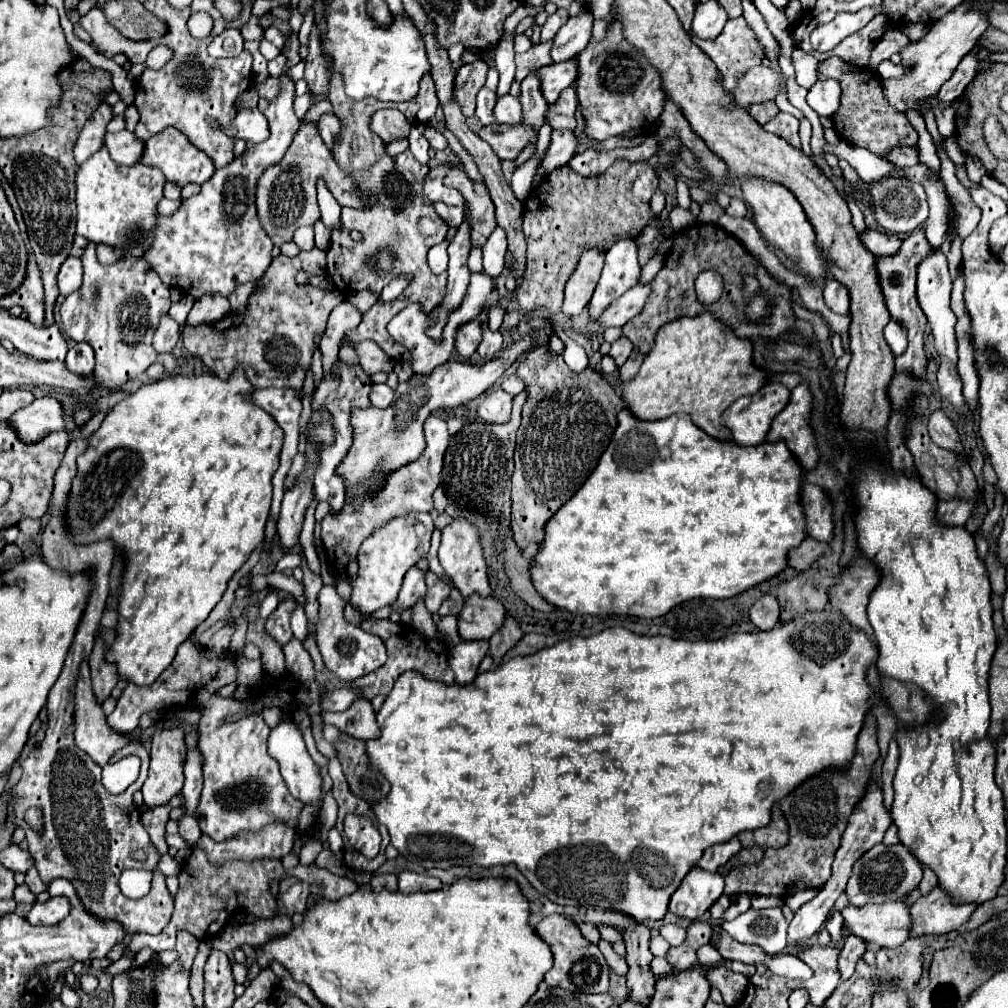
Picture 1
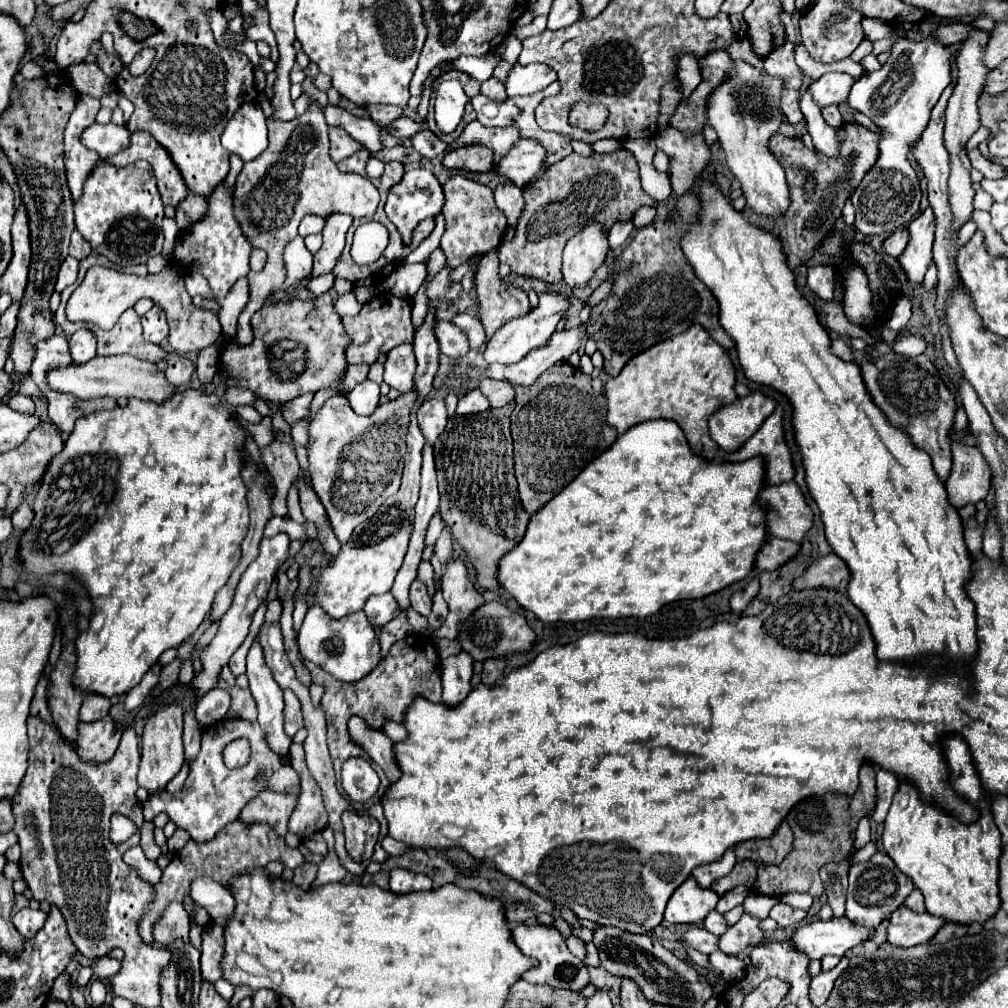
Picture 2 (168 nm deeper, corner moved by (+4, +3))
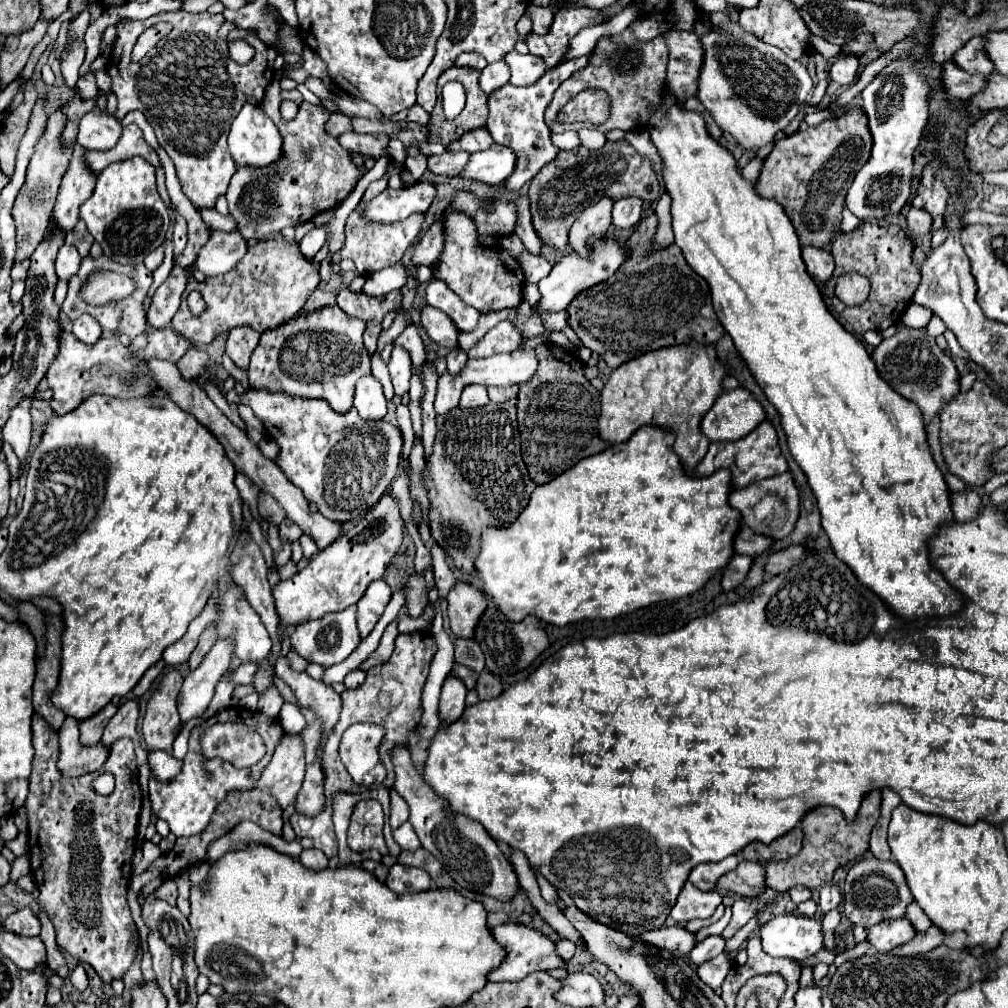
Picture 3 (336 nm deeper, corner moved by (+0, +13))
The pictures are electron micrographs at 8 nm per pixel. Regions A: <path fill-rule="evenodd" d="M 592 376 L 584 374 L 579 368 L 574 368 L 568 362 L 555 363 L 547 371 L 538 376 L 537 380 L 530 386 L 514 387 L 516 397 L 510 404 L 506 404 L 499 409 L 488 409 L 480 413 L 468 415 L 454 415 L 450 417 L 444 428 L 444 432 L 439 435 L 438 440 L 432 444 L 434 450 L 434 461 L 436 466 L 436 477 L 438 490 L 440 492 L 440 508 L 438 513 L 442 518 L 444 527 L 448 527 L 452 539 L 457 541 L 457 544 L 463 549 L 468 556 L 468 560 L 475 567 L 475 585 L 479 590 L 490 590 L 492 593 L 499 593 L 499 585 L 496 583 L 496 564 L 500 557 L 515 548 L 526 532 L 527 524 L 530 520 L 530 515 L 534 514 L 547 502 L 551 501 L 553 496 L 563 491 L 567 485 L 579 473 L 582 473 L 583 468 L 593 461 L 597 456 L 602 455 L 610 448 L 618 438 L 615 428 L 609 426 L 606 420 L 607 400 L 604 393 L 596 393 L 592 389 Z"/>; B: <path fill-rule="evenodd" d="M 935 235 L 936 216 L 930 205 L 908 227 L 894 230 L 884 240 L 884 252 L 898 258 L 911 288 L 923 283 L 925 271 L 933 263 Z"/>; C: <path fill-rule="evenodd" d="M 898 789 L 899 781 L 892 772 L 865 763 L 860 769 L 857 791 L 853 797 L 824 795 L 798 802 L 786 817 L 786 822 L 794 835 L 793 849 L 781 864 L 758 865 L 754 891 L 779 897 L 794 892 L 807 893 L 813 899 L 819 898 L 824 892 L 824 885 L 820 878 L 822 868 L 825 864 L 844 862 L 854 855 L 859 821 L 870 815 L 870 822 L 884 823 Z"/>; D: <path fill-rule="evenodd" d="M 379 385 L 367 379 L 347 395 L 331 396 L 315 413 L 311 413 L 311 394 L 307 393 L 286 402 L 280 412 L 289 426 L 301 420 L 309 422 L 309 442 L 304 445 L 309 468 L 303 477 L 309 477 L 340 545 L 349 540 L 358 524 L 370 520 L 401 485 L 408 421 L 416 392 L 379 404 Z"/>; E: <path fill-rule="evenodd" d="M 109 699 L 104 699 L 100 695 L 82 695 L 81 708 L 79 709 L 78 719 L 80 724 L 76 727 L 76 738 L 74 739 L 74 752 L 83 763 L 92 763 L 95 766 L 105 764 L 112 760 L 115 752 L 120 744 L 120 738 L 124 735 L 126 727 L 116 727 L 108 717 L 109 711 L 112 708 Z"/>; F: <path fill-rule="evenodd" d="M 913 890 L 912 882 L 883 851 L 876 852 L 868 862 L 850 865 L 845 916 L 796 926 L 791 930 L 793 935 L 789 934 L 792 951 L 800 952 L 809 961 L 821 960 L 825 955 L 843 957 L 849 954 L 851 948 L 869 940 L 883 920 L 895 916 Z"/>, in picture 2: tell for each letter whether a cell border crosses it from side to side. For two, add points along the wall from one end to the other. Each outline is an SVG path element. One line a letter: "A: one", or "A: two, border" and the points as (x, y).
A: two, border (514, 401), (509, 415), (513, 472), (520, 502), (530, 514)
B: two, border (908, 227), (909, 239), (898, 257)
C: two, border (876, 768), (875, 804), (871, 814)
D: two, border (346, 395), (346, 400), (350, 407), (359, 415), (368, 415), (380, 404)
E: two, border (107, 717), (96, 722), (80, 723)
F: two, border (845, 916), (852, 922), (873, 929)

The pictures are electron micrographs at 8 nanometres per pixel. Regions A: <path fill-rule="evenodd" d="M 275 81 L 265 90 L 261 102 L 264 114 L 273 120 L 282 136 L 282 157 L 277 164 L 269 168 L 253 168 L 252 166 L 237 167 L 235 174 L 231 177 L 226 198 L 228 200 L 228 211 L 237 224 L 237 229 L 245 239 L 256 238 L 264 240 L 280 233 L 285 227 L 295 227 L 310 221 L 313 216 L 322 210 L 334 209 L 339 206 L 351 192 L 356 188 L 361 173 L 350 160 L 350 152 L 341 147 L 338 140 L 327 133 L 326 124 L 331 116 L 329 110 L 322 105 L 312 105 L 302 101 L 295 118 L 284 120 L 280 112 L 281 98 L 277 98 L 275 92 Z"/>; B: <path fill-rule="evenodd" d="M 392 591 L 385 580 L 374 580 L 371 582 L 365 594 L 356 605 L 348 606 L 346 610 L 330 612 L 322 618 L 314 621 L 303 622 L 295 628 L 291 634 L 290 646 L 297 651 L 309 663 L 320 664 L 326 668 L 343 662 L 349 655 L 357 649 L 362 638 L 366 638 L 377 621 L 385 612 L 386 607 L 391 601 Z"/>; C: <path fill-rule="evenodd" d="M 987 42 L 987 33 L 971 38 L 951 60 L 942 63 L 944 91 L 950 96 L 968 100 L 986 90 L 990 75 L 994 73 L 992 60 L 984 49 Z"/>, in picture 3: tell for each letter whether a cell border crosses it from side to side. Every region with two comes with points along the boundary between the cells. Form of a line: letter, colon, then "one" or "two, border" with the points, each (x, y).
A: one
B: two, border (356, 604), (356, 624), (358, 632), (362, 637)
C: two, border (950, 60), (968, 72), (990, 74)

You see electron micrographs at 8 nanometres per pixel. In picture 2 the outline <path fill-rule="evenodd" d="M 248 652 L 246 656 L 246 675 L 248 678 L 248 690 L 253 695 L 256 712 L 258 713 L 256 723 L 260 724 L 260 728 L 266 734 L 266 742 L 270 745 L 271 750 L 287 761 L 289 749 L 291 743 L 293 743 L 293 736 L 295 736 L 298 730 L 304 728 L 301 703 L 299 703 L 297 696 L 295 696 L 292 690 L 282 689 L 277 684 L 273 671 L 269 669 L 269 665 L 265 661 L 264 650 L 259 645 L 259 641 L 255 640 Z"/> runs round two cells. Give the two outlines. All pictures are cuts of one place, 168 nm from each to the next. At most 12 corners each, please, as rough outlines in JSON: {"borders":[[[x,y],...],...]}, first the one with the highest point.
{"borders":[[[259,641],[246,656],[256,723],[271,750],[287,761],[284,689]],[[284,689],[284,732],[293,739],[304,728],[301,703]]]}

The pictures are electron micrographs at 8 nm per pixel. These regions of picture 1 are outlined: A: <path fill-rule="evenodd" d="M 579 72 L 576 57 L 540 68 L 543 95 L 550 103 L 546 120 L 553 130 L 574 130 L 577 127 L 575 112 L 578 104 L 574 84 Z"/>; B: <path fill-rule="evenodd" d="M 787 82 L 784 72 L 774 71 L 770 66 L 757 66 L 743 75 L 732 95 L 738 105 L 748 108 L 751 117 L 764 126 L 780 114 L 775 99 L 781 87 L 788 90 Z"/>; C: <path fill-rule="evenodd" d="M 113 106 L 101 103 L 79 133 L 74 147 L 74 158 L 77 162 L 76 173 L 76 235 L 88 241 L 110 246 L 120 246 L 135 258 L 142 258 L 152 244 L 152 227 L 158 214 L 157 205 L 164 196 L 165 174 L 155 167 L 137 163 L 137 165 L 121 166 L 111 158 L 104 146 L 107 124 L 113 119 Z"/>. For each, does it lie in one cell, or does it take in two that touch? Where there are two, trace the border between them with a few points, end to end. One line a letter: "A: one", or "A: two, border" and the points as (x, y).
A: two, border (574, 85), (568, 86), (550, 104)
B: two, border (774, 102), (752, 103), (748, 107)
C: two, border (103, 145), (91, 155), (78, 166)

